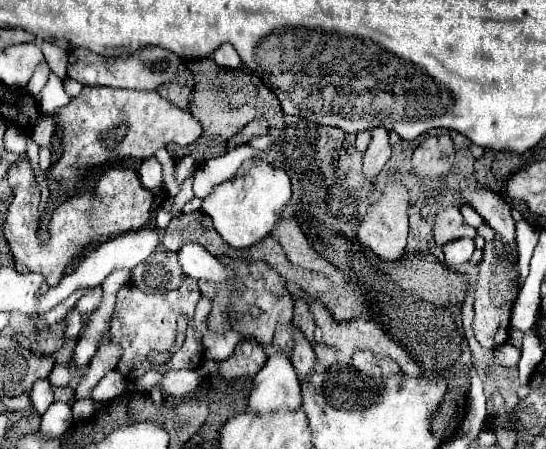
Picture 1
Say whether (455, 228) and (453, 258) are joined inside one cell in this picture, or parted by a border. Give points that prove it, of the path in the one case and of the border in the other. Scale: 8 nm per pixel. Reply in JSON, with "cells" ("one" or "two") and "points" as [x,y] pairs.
{"cells":"two","points":[[441,250],[452,241],[457,241],[458,239],[463,238],[474,238]]}

